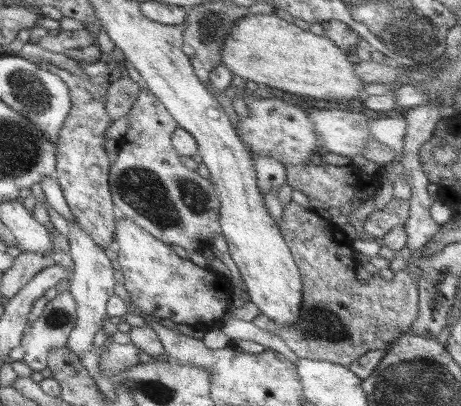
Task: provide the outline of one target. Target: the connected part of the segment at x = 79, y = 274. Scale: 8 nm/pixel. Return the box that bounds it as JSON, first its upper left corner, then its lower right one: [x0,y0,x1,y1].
[67,219,115,355]

